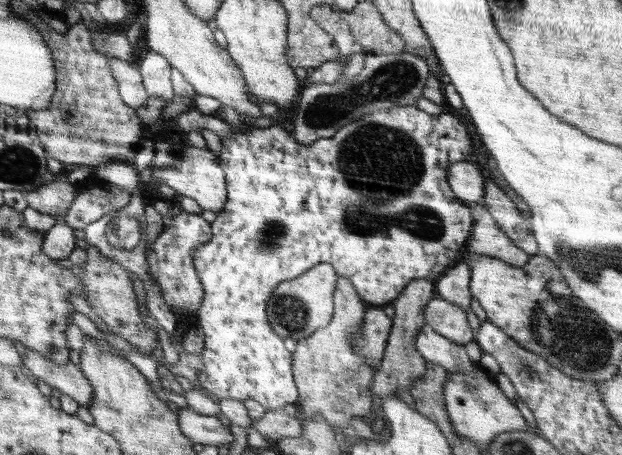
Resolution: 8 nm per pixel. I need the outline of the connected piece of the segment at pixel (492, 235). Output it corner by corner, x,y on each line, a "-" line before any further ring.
486,207
478,209
475,220
473,238
466,246
471,253
500,259
513,267
523,267
529,261
532,255
525,253
505,235

